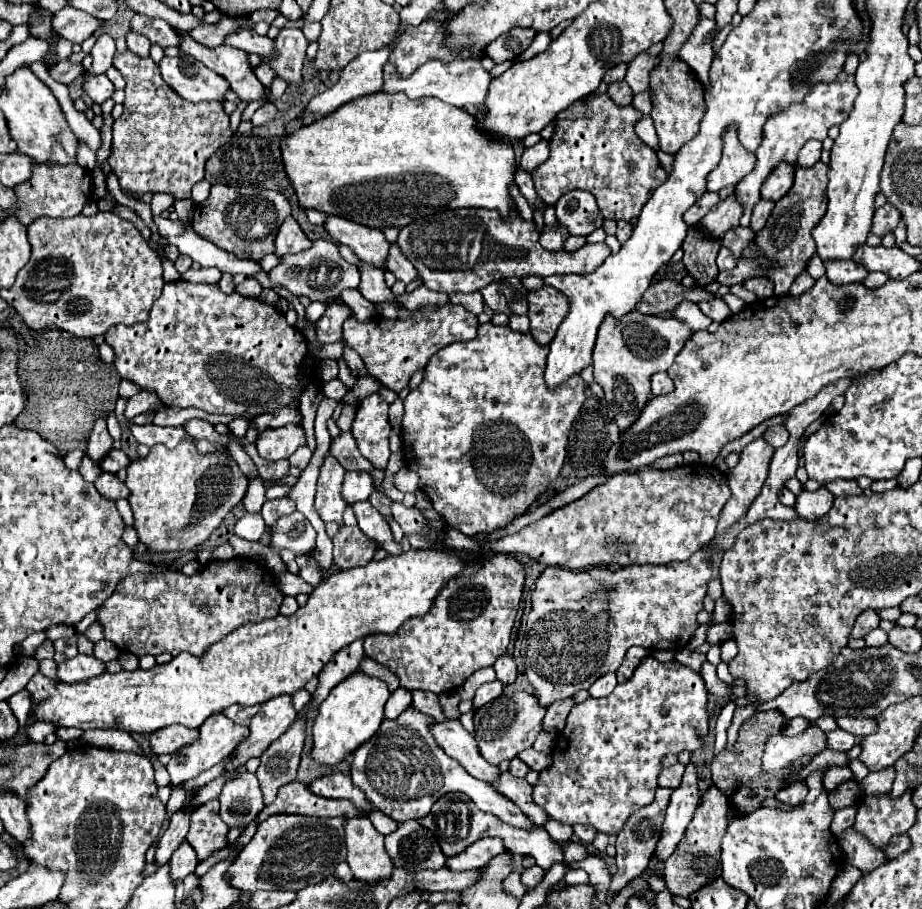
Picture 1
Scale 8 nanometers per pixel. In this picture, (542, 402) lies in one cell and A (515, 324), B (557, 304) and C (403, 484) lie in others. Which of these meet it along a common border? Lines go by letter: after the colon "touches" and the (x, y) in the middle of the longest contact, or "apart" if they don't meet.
A: touches (517, 331)
B: touches (536, 340)
C: touches (414, 472)

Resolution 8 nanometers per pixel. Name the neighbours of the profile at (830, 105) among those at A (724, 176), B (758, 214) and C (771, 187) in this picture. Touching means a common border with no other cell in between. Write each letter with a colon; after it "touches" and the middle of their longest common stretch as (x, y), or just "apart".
A: touches (751, 171)
B: touches (752, 210)
C: touches (771, 172)

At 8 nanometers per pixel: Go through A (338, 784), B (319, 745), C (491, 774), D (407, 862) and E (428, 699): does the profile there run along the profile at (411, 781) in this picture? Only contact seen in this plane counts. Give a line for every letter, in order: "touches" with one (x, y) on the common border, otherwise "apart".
A: touches (362, 791)
B: touches (368, 738)
C: touches (455, 759)
D: touches (408, 820)
E: touches (424, 713)

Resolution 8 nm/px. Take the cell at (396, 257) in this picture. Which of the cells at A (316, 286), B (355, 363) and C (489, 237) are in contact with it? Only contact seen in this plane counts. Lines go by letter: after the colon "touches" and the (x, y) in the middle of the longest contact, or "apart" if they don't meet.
A: apart
B: apart
C: touches (406, 258)

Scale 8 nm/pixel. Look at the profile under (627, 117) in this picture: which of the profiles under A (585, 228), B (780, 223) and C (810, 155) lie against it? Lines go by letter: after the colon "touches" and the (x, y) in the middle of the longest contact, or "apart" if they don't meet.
A: touches (586, 191)
B: apart
C: apart

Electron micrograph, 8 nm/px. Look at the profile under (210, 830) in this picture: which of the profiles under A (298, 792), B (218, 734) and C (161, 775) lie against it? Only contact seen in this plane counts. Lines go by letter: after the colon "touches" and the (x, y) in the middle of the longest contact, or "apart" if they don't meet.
A: apart
B: apart
C: apart

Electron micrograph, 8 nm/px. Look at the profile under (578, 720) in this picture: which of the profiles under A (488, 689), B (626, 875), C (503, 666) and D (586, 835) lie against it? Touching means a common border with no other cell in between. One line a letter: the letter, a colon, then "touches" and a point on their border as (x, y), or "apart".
A: apart
B: touches (638, 809)
C: apart
D: touches (586, 825)

